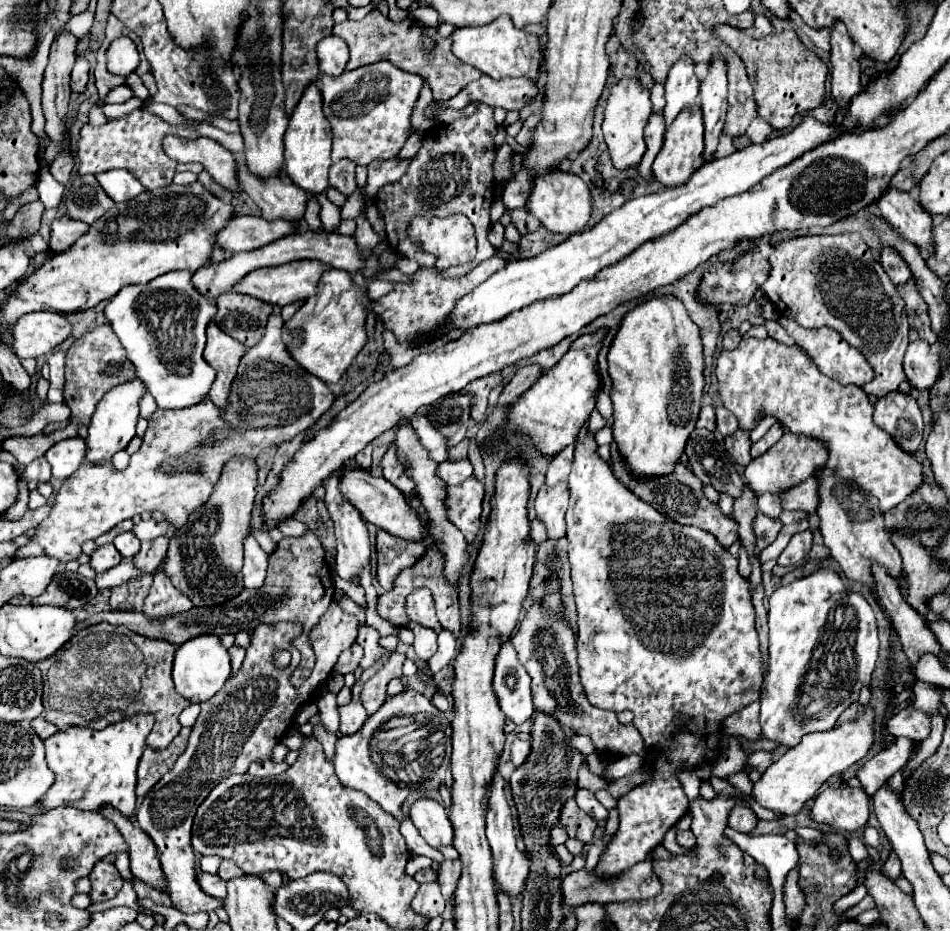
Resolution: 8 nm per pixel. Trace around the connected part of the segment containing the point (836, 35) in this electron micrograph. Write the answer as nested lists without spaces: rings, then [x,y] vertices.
[[[836,21],[830,27],[832,35],[832,97],[846,107],[854,95],[862,91],[860,85],[860,63],[854,53],[854,41],[848,35],[842,21]]]

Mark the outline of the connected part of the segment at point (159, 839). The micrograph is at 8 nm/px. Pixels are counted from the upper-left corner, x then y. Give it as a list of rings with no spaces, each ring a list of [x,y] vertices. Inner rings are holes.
[[[332,603],[330,611],[324,613],[324,619],[308,633],[312,649],[316,653],[314,673],[300,685],[294,687],[290,683],[290,673],[296,667],[298,651],[290,647],[290,641],[302,633],[298,623],[276,623],[276,625],[258,625],[250,633],[250,645],[246,649],[246,659],[238,671],[238,675],[230,677],[228,683],[200,707],[200,715],[192,727],[188,747],[184,755],[176,761],[176,767],[148,791],[138,813],[136,823],[144,829],[156,847],[160,849],[160,863],[166,877],[166,889],[174,901],[174,907],[182,913],[214,913],[224,907],[224,899],[212,897],[202,891],[198,883],[198,873],[194,869],[196,855],[190,845],[192,819],[196,815],[198,805],[206,799],[210,789],[226,779],[232,773],[246,773],[250,763],[270,761],[272,751],[292,725],[292,717],[298,707],[316,697],[316,691],[328,681],[336,659],[344,649],[348,649],[356,641],[358,619],[344,613],[336,603]],[[280,649],[288,649],[294,653],[294,661],[280,669],[274,665],[274,653]]]

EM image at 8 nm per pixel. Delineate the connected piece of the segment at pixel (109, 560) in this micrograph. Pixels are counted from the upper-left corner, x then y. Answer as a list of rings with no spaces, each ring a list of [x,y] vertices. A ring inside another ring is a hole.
[[[108,543],[108,545],[104,545],[104,547],[98,547],[98,549],[90,555],[90,565],[92,565],[92,569],[94,569],[96,573],[104,573],[104,571],[116,567],[120,561],[122,561],[122,557],[118,555],[118,551],[116,551],[116,547],[114,547],[112,543]]]

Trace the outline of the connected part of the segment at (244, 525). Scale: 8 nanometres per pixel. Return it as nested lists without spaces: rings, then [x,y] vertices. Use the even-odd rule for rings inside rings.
[[[230,459],[208,503],[198,507],[188,517],[186,525],[176,529],[170,537],[164,571],[172,585],[182,589],[196,607],[220,605],[242,591],[242,541],[248,535],[254,497],[256,461]]]

